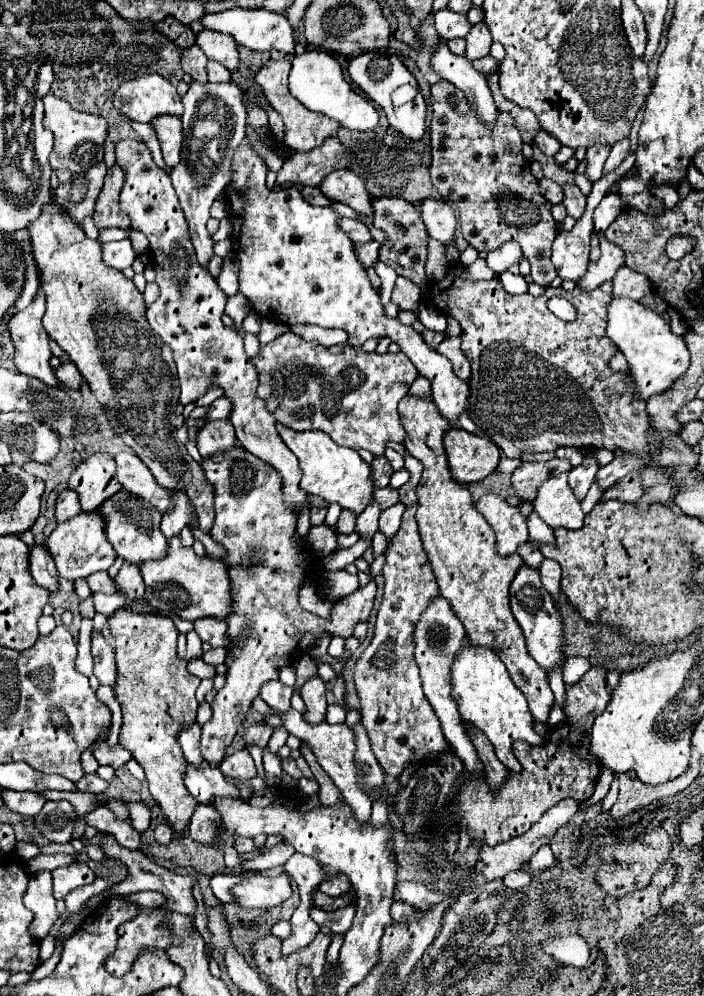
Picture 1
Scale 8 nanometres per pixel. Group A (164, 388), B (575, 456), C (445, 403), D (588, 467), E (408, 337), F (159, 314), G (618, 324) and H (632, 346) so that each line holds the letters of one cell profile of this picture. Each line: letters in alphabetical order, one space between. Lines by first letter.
A
B
C E
D
F
G H

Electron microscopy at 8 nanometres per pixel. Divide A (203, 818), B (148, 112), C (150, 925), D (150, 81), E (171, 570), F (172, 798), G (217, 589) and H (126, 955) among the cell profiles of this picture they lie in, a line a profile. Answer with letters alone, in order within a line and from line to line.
A
B D
C H
E G
F

